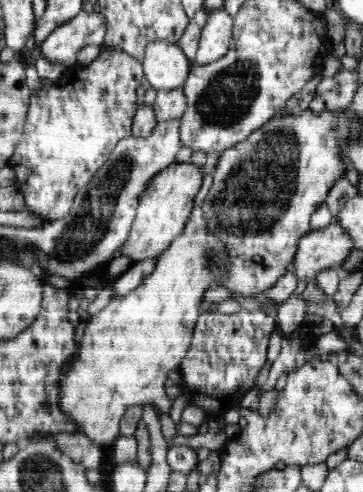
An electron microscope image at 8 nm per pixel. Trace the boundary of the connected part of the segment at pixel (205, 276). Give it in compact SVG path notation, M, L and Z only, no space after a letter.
M205 202L195 206L190 218L180 233L168 245L167 250L157 257L155 269L140 282L139 287L127 295L114 297L101 311L88 320L79 349L79 357L71 365L70 372L63 380L61 389L62 412L77 421L82 431L93 444L109 450L119 437L121 417L129 405L154 404L158 409L169 413L173 396L169 387L169 371L178 369L179 363L190 348L194 327L203 313L201 295L207 287L215 283L222 285L230 269L231 254L214 233L210 233L206 221Z

